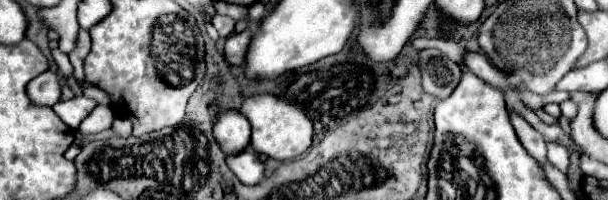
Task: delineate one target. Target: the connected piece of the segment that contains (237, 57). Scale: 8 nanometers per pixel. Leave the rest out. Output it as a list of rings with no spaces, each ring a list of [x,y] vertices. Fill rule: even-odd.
[[[245,29],[243,33],[233,33],[227,43],[225,43],[225,59],[231,65],[243,65],[245,63],[245,55],[253,37],[253,29]]]

